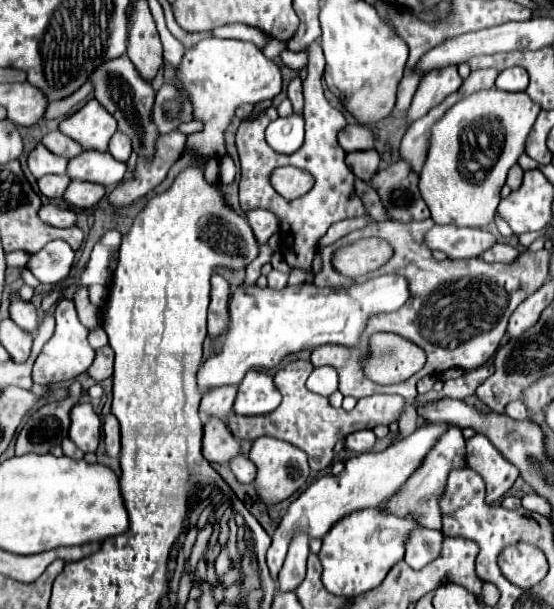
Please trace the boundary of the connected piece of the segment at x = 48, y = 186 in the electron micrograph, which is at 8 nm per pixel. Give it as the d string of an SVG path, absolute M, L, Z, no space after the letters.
M43 176L37 180L41 194L45 194L47 198L61 198L69 182L71 182L69 176Z

